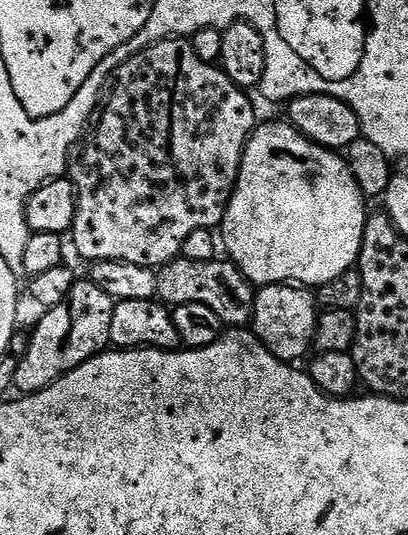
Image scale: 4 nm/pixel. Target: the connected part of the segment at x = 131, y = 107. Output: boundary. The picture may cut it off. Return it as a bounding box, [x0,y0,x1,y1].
[67,37,258,268]

